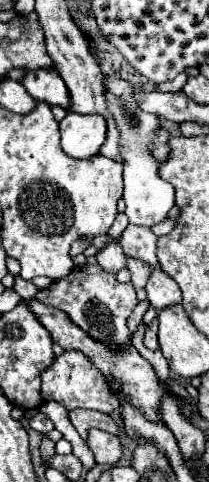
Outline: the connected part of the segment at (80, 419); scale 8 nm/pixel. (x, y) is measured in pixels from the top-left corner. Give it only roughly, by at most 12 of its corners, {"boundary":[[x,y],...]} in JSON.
{"boundary":[[70,411],[70,421],[86,441],[98,427],[122,435],[120,425],[100,411]]}

